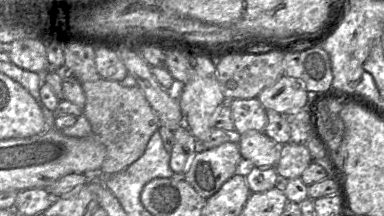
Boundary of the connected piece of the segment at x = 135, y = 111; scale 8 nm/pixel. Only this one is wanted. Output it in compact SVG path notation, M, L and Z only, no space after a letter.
M104 78L82 82L81 86L86 98L83 114L90 123L92 135L106 150L99 174L119 173L144 154L151 136L160 126L158 117L138 86L126 87Z

